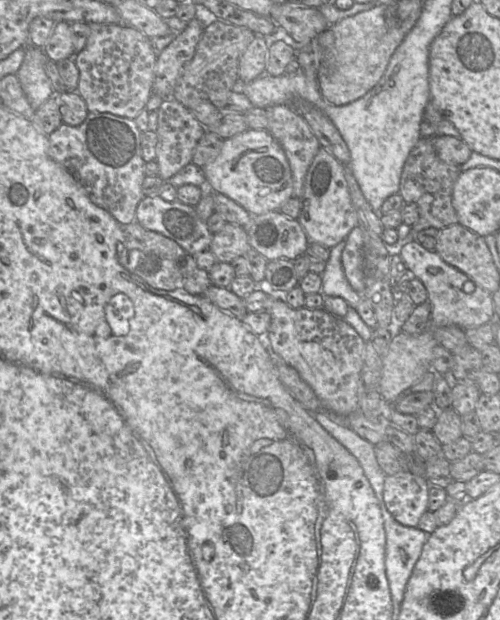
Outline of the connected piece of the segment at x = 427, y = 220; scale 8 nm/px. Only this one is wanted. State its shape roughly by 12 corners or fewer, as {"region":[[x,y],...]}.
{"region":[[431,137],[408,155],[399,193],[419,219],[409,236],[458,223],[452,192],[461,172]]}

